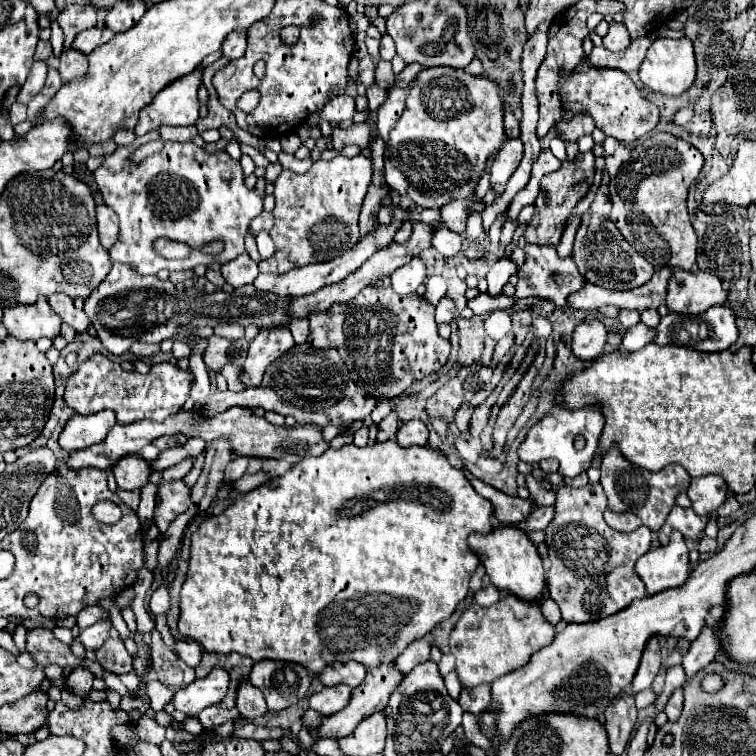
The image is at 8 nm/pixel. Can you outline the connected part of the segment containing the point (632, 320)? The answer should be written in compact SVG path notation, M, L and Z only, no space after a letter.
M622 309L622 311L618 313L618 321L620 321L622 327L628 329L628 327L640 323L640 313L632 313L632 311L628 311L628 309Z

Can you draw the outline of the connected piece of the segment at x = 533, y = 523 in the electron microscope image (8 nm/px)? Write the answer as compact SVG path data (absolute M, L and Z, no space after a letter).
M536 507L530 517L526 519L526 531L544 531L548 527L548 523L554 517L554 509L552 507Z

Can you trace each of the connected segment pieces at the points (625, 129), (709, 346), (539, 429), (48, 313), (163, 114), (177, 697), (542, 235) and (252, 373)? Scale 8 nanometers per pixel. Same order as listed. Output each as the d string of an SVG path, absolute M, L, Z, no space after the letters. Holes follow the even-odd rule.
M583 57L582 61L574 67L570 75L560 79L558 87L560 103L562 103L562 121L572 121L576 115L590 115L606 135L618 139L622 145L630 145L638 137L650 133L660 119L658 107L646 101L632 79L618 71L618 69L594 69Z
M720 305L720 307L708 309L700 317L668 313L666 317L660 319L660 325L656 327L654 343L658 343L658 345L682 345L682 347L714 353L714 351L728 349L736 341L736 337L738 337L738 329L736 329L736 323L734 323L734 311L730 307L722 307ZM696 339L700 341L698 347L696 347Z
M554 405L554 409L550 409L550 413L538 425L534 425L528 431L526 439L518 447L518 455L526 463L540 463L542 459L556 457L560 461L560 475L576 477L576 475L580 475L580 473L584 473L592 467L594 451L596 451L602 427L604 427L604 417L600 415L600 411L596 407L568 411L560 405ZM576 435L584 435L584 439L586 439L586 447L580 449L580 451L574 447L574 437Z
M40 297L34 305L16 305L4 309L4 319L8 333L16 339L38 341L40 337L58 337L62 319L48 305L46 297Z
M194 69L192 73L178 77L172 85L166 85L148 109L140 113L140 121L134 129L136 137L158 129L162 125L194 125L198 119L198 87L202 85L202 71Z
M214 669L206 677L196 679L194 683L176 691L172 697L172 705L176 707L176 711L182 711L184 715L196 717L202 709L220 703L226 691L228 691L228 671Z
M592 151L580 153L576 161L564 161L560 171L542 177L540 193L534 203L536 211L532 221L528 223L528 229L524 231L524 237L530 243L538 243L538 245L558 245L568 215L578 205L578 201L582 201L588 195L592 183L594 183L594 153Z
M260 329L256 339L250 343L250 351L240 373L240 383L258 387L262 383L266 367L294 345L296 343L290 329Z

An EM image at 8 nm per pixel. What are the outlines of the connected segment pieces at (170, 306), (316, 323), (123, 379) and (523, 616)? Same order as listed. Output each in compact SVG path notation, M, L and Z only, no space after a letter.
M120 263L112 265L108 277L84 301L84 311L92 319L100 341L114 355L126 353L134 341L162 343L164 339L172 339L180 325L216 327L220 323L238 323L244 327L266 327L272 325L272 317L280 317L280 309L284 309L284 301L278 301L278 297L272 297L272 293L256 295L254 287L236 289L234 293L214 291L204 297L190 297L170 279L160 281L158 277L142 277L128 265Z
M368 287L348 305L332 305L326 313L314 313L310 317L308 343L316 349L336 349L352 375L352 381L374 399L394 399L404 393L414 381L436 373L450 355L450 341L442 339L436 331L434 307L422 297L400 297L392 289Z
M92 355L68 377L64 401L80 415L90 415L102 409L110 409L116 413L116 421L120 425L128 425L140 419L164 421L172 413L176 413L190 395L190 387L194 383L194 375L178 369L172 363L158 363L150 369L150 373L130 373L120 367L120 363L112 361L106 355Z
M506 595L492 607L472 603L450 633L450 651L456 657L456 673L464 687L492 683L498 677L526 665L538 649L548 645L556 635L554 627L544 619L538 605L524 605L516 597Z

